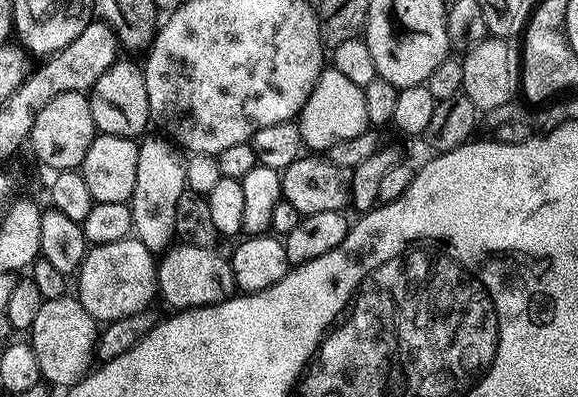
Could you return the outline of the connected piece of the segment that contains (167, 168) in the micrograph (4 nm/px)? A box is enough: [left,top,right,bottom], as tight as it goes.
[129,136,186,254]

